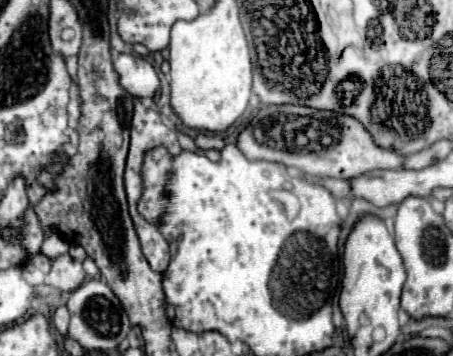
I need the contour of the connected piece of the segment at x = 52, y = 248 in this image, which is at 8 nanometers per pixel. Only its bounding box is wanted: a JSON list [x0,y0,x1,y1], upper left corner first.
[40,233,68,259]

